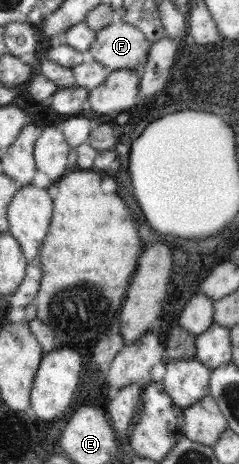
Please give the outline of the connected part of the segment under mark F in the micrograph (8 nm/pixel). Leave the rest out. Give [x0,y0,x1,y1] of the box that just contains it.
[86,20,151,70]

